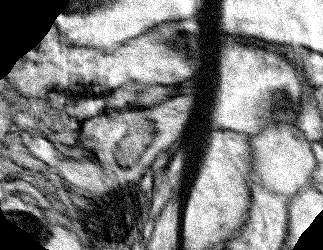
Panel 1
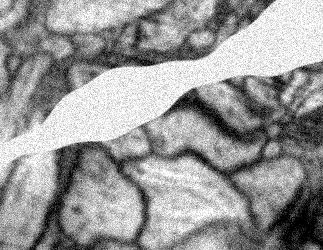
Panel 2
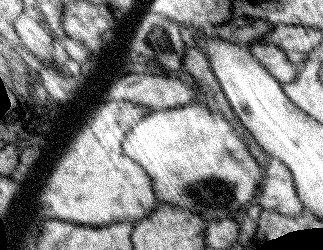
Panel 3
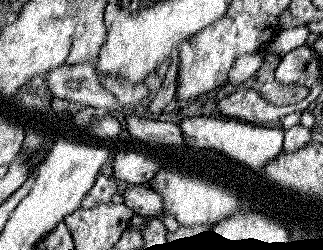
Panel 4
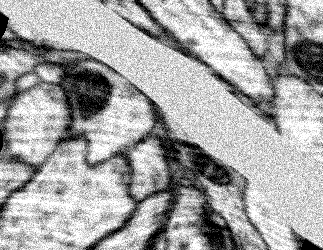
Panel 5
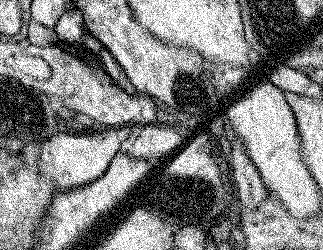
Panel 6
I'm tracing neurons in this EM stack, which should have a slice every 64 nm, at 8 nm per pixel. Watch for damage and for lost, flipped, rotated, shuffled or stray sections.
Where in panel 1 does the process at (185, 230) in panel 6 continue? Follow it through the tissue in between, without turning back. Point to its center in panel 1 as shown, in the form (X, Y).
(309, 119)

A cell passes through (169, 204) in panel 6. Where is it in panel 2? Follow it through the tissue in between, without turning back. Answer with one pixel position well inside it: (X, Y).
(100, 204)

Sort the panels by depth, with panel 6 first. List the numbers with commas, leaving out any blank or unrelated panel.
6, 5, 3, 1, 4, 2

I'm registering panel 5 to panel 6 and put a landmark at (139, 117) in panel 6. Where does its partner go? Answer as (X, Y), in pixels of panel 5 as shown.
(180, 195)

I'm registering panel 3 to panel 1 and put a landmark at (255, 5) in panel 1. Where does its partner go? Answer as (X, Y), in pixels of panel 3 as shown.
(267, 107)

